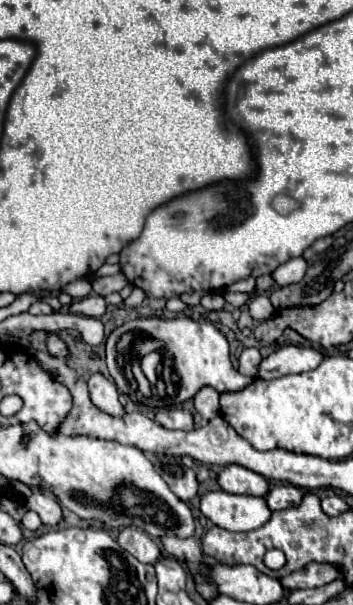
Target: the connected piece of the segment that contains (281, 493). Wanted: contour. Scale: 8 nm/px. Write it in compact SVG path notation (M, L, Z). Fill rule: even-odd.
M278 483L278 485L272 485L268 495L264 497L270 511L280 511L280 509L286 509L286 507L294 507L302 501L304 493L302 489L294 487L294 485L284 485L284 483Z

